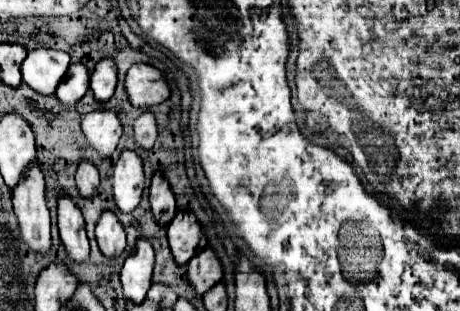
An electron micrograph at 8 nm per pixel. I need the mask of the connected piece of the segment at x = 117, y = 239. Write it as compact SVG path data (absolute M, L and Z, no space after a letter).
M108 210L102 212L102 216L98 218L98 224L96 224L96 240L98 240L98 246L104 256L116 258L124 252L126 232L124 232L122 222L116 218L116 214L112 214Z

